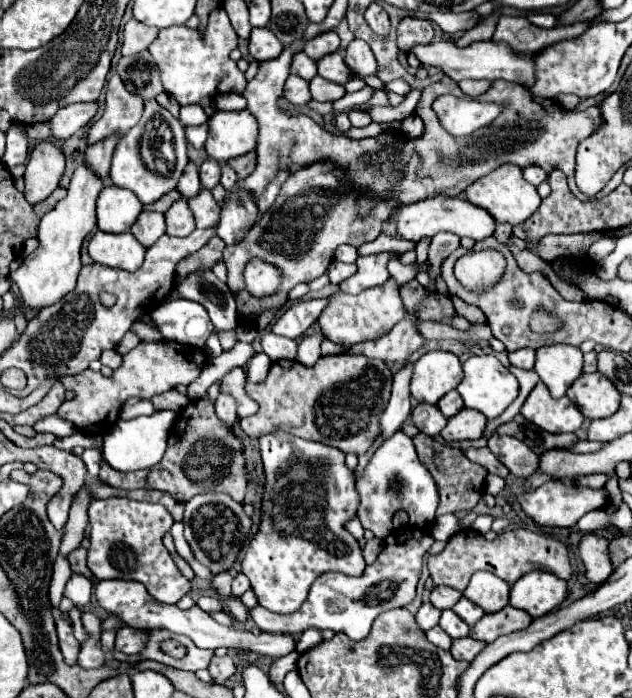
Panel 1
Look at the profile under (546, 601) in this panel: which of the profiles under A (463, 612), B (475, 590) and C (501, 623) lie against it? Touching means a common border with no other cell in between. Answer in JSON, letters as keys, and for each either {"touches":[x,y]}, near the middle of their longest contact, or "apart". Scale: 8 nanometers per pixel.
{"A":"apart","B":{"touches":[509,594]},"C":{"touches":[521,609]}}

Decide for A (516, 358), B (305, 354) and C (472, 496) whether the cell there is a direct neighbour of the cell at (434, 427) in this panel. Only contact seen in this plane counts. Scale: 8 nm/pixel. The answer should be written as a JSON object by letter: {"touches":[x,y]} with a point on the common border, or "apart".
{"A":"apart","B":"apart","C":{"touches":[426,434]}}

